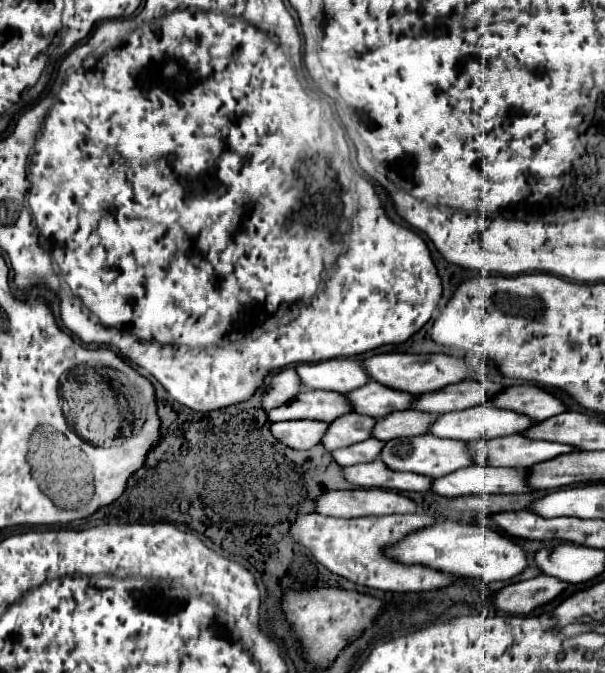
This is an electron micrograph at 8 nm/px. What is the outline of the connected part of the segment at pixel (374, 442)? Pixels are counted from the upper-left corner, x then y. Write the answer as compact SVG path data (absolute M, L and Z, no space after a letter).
M368 439L368 441L362 441L362 443L356 443L356 445L350 445L346 449L338 449L334 451L334 459L342 465L342 467L348 467L348 465L358 465L358 463L370 463L370 461L376 461L384 449L384 441L380 439Z

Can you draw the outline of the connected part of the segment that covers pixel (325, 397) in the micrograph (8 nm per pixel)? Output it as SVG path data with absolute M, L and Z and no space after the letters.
M302 391L298 397L274 411L268 411L270 421L290 421L290 419L318 419L330 423L340 415L352 413L350 401L342 393L334 391Z

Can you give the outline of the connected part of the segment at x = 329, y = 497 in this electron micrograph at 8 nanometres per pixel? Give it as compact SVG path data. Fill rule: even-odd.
M352 489L324 493L316 505L316 511L332 517L368 517L392 513L416 513L418 505L396 491Z

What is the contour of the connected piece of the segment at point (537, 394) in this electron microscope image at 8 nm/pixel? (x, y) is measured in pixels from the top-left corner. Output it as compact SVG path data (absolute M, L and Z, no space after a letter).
M528 383L508 387L504 393L494 397L494 405L498 405L500 409L524 413L536 421L546 421L554 415L568 411L566 403L558 399L554 393L538 385L528 385Z

